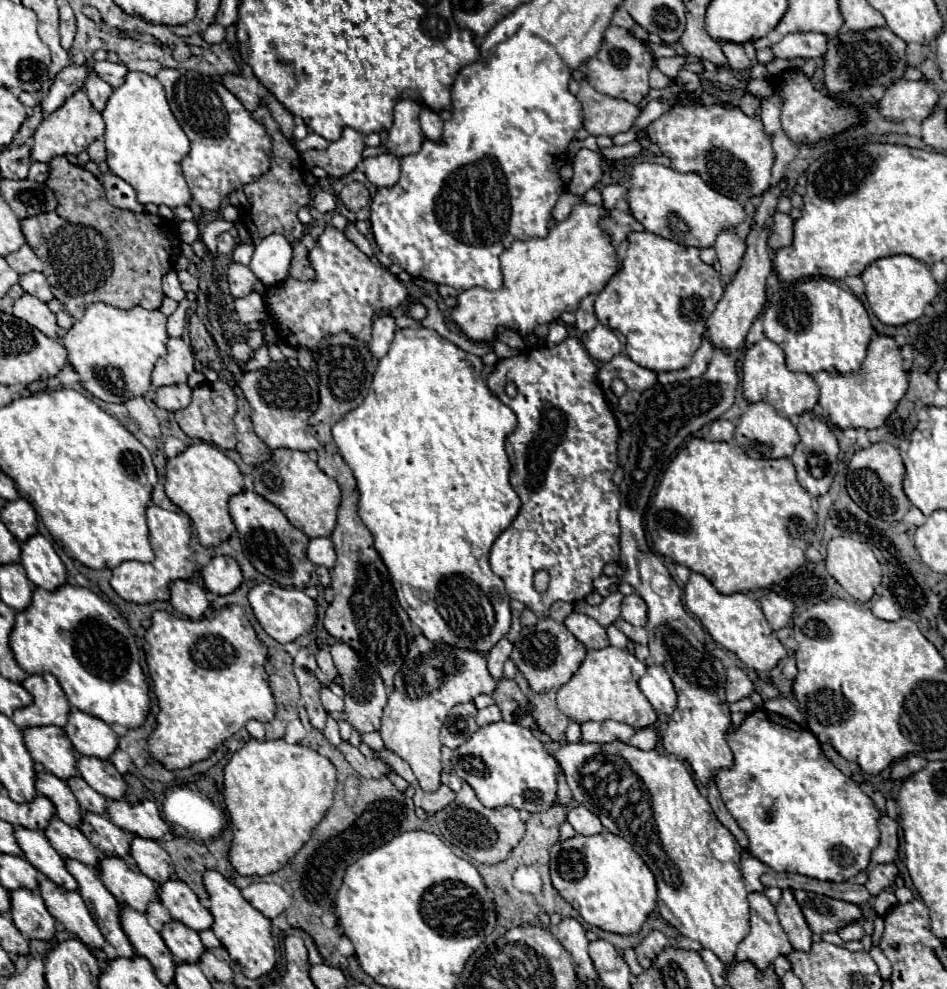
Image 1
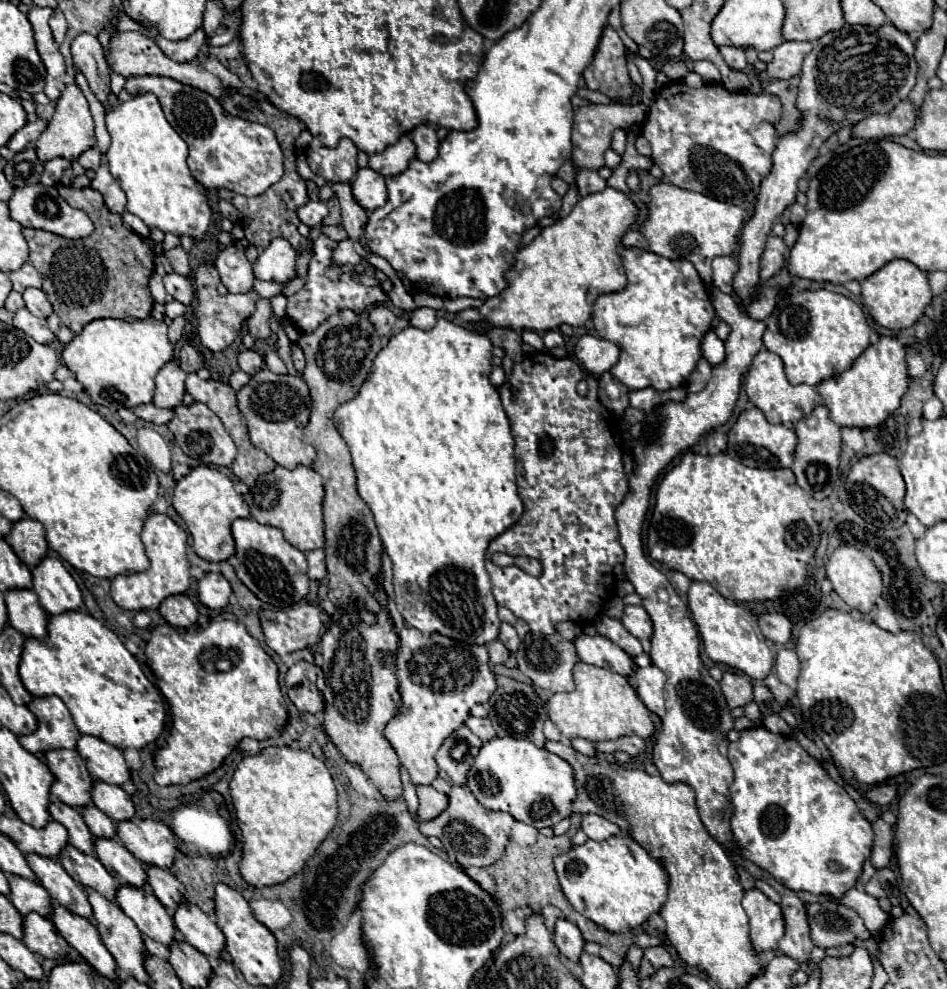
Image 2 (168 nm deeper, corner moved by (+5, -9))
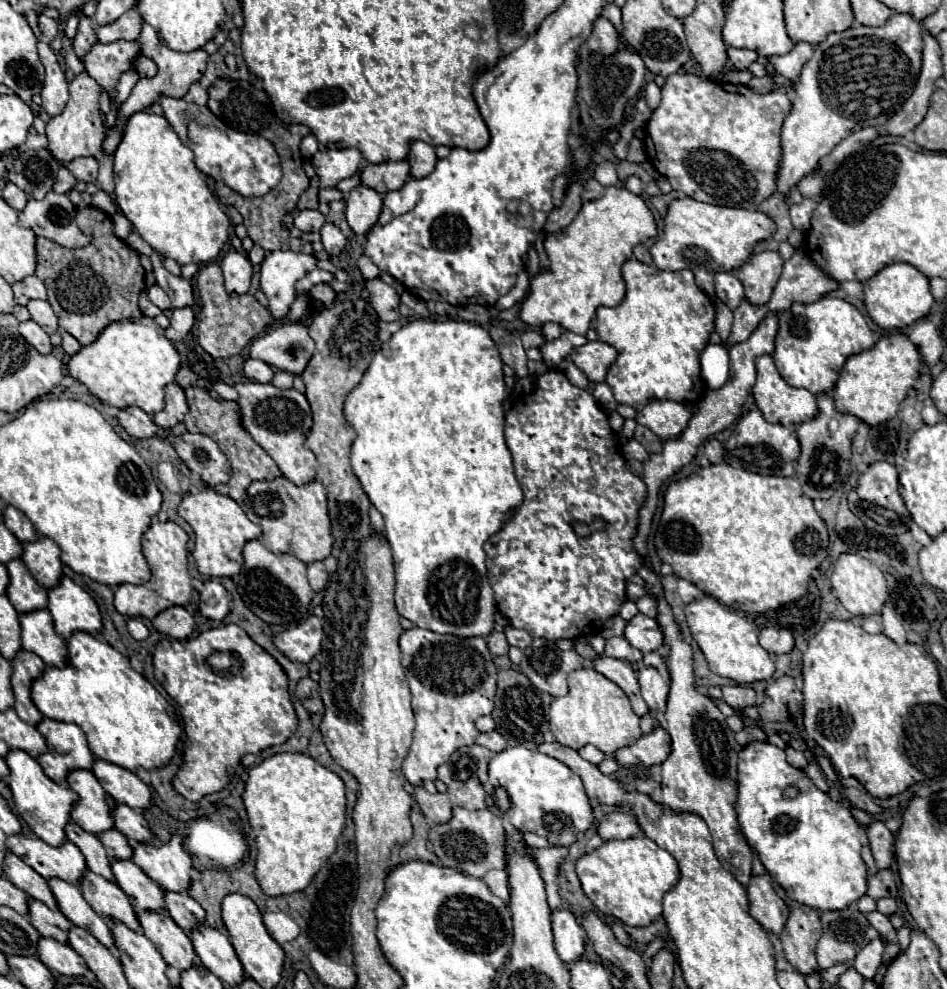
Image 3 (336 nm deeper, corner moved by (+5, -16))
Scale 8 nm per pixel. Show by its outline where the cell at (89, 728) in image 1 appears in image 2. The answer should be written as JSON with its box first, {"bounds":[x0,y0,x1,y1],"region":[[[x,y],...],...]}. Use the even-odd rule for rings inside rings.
{"bounds":[78,735,132,785],"region":[[[82,735],[78,739],[78,753],[86,761],[90,775],[98,781],[110,785],[124,785],[132,779],[122,751],[98,737]]]}

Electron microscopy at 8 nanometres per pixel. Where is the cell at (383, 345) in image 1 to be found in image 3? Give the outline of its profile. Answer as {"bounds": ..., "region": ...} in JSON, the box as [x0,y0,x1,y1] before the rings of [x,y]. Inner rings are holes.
{"bounds":[366,278,400,322],"region":[[[376,278],[376,280],[368,280],[366,282],[366,290],[370,292],[372,308],[376,310],[376,314],[380,316],[380,320],[394,322],[394,320],[400,318],[400,314],[398,314],[400,296],[396,294],[396,290],[392,286],[388,286],[380,278]]]}

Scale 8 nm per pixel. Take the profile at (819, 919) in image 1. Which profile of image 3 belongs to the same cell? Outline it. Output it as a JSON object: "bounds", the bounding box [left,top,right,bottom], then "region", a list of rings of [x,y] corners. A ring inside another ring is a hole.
{"bounds":[816,906,892,968],"region":[[[854,906],[846,910],[822,912],[820,922],[822,936],[816,946],[816,958],[820,968],[830,968],[840,962],[852,962],[856,952],[874,938],[884,940],[886,948],[892,948],[892,944],[886,938],[882,938],[880,932],[872,928],[866,916]]]}

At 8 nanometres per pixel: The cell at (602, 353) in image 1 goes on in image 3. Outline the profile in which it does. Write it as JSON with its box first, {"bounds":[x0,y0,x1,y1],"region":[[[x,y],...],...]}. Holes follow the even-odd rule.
{"bounds":[572,342,618,382],"region":[[[588,342],[580,348],[574,348],[572,362],[586,374],[592,382],[604,382],[608,368],[614,364],[618,352],[606,342]]]}

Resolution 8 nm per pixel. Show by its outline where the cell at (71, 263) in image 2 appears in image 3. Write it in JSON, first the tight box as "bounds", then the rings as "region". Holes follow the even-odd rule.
{"bounds":[36,206,144,346],"region":[[[84,206],[84,208],[78,208],[76,220],[78,220],[80,230],[84,230],[86,234],[90,234],[94,238],[90,248],[92,250],[96,248],[98,254],[102,256],[102,260],[94,260],[94,258],[86,260],[90,250],[66,250],[46,238],[38,238],[36,240],[36,260],[38,260],[36,276],[44,282],[44,286],[48,290],[48,302],[58,318],[58,326],[64,328],[68,334],[72,334],[82,346],[86,346],[86,344],[92,344],[108,324],[118,322],[118,320],[142,318],[142,312],[138,308],[138,298],[144,288],[144,268],[140,264],[140,256],[136,254],[136,250],[132,250],[124,240],[120,240],[114,234],[112,218],[106,212],[92,208],[92,206]]]}

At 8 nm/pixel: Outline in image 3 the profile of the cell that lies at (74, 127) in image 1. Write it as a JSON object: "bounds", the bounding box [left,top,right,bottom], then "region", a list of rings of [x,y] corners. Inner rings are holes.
{"bounds":[46,72,106,164],"region":[[[86,72],[76,76],[74,82],[70,82],[70,100],[68,100],[64,112],[54,116],[46,126],[48,152],[52,152],[52,156],[56,156],[58,162],[68,164],[80,156],[96,158],[102,154],[102,142],[104,142],[106,130],[104,130],[100,108],[98,108],[100,92],[102,92],[102,88],[98,86],[98,82],[92,80]]]}

